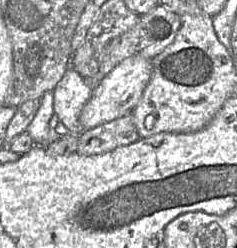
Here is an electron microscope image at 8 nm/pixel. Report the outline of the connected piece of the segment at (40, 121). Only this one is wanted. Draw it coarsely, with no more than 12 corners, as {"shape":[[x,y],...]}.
{"shape":[[54,92],[40,98],[35,117],[25,131],[35,146],[61,137],[49,125],[54,115]]}

